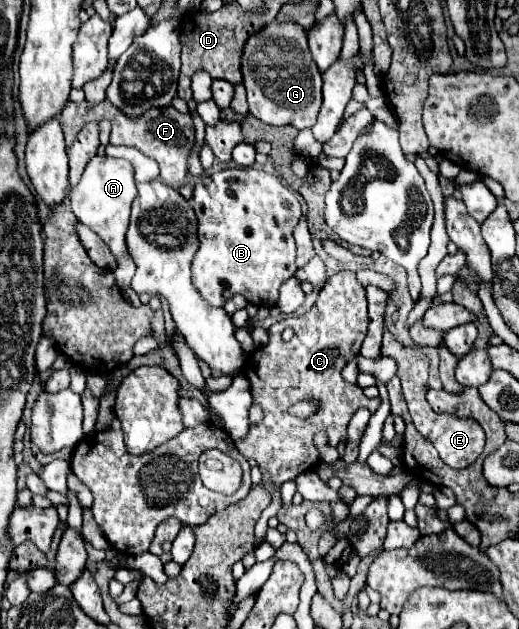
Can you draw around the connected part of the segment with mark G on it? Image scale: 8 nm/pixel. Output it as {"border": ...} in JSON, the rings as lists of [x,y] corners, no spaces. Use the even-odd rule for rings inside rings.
{"border":[[[274,19],[258,33],[252,33],[242,49],[240,71],[248,93],[250,115],[258,121],[282,121],[298,129],[316,123],[322,105],[322,77],[310,55],[306,31],[298,23]]]}

